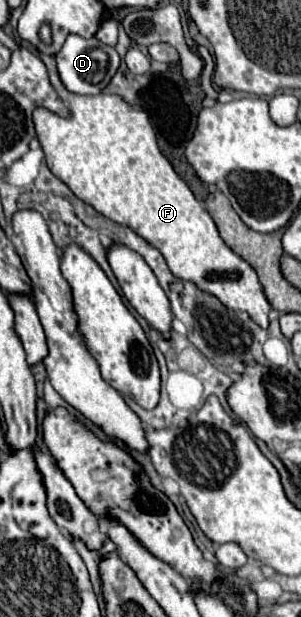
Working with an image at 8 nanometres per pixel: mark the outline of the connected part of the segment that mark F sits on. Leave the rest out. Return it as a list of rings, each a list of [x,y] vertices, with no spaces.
[[[39,53],[41,61],[45,63],[49,71],[51,85],[59,93],[63,105],[69,109],[67,117],[59,117],[53,111],[45,107],[37,107],[33,111],[33,121],[37,129],[37,139],[45,151],[47,167],[55,177],[59,177],[79,199],[93,205],[101,215],[107,219],[131,227],[135,233],[139,233],[143,239],[147,239],[153,247],[157,247],[171,273],[183,281],[193,281],[199,289],[213,293],[225,307],[233,311],[247,311],[249,317],[263,329],[267,329],[269,319],[267,313],[271,309],[263,287],[259,283],[259,277],[255,269],[241,259],[237,253],[233,253],[225,241],[221,239],[217,225],[213,217],[207,213],[207,209],[195,199],[189,185],[175,173],[173,165],[165,159],[165,155],[159,151],[153,125],[149,121],[149,115],[143,109],[133,107],[119,95],[75,95],[67,91],[59,79],[55,57]]]

